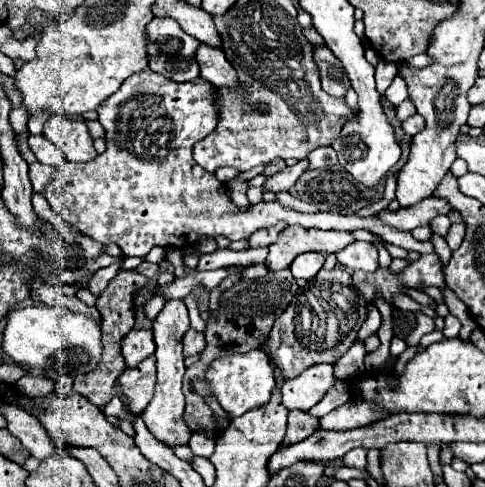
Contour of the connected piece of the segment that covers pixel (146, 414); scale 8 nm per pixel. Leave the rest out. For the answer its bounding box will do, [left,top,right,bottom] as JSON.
[143,300,191,446]

